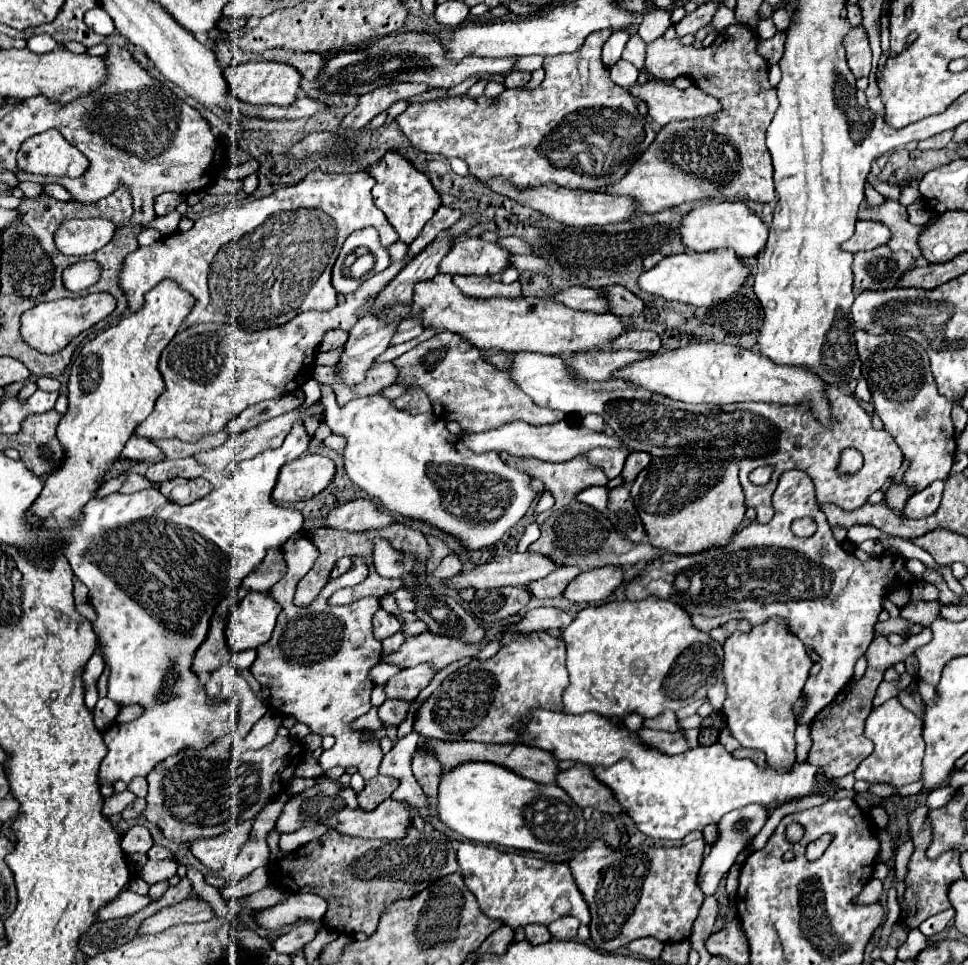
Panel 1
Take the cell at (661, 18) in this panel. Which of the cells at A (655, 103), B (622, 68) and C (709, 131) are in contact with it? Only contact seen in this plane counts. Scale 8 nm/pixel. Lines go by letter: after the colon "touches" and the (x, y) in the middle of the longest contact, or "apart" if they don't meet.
A: apart
B: apart
C: touches (654, 39)

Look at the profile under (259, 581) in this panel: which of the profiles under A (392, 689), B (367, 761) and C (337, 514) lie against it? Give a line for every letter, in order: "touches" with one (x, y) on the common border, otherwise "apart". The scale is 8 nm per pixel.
A: apart
B: touches (286, 569)
C: apart

